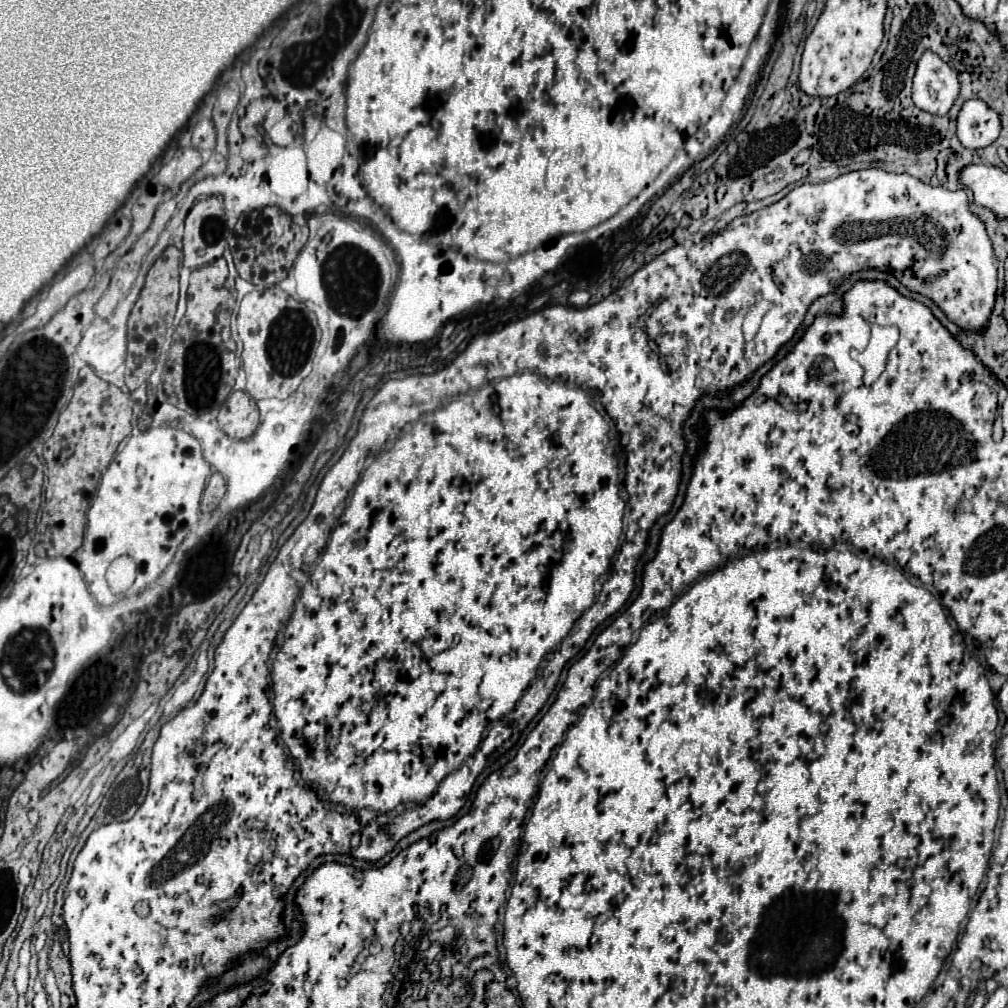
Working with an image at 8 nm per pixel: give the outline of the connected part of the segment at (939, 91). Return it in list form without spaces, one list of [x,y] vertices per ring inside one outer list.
[[[926,50],[918,60],[912,100],[914,104],[930,114],[946,114],[958,98],[958,74],[932,50]]]

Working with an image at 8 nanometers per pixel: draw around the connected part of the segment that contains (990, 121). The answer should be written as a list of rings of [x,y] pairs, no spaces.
[[[982,100],[966,101],[957,117],[956,133],[964,148],[986,148],[1000,134],[1000,118]]]

